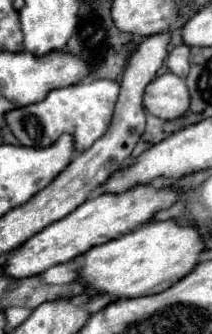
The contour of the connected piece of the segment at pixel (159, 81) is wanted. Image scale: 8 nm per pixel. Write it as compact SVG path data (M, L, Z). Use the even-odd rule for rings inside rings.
M163 73L149 87L145 87L143 95L145 109L161 119L177 119L189 109L189 91L185 81L173 73Z

